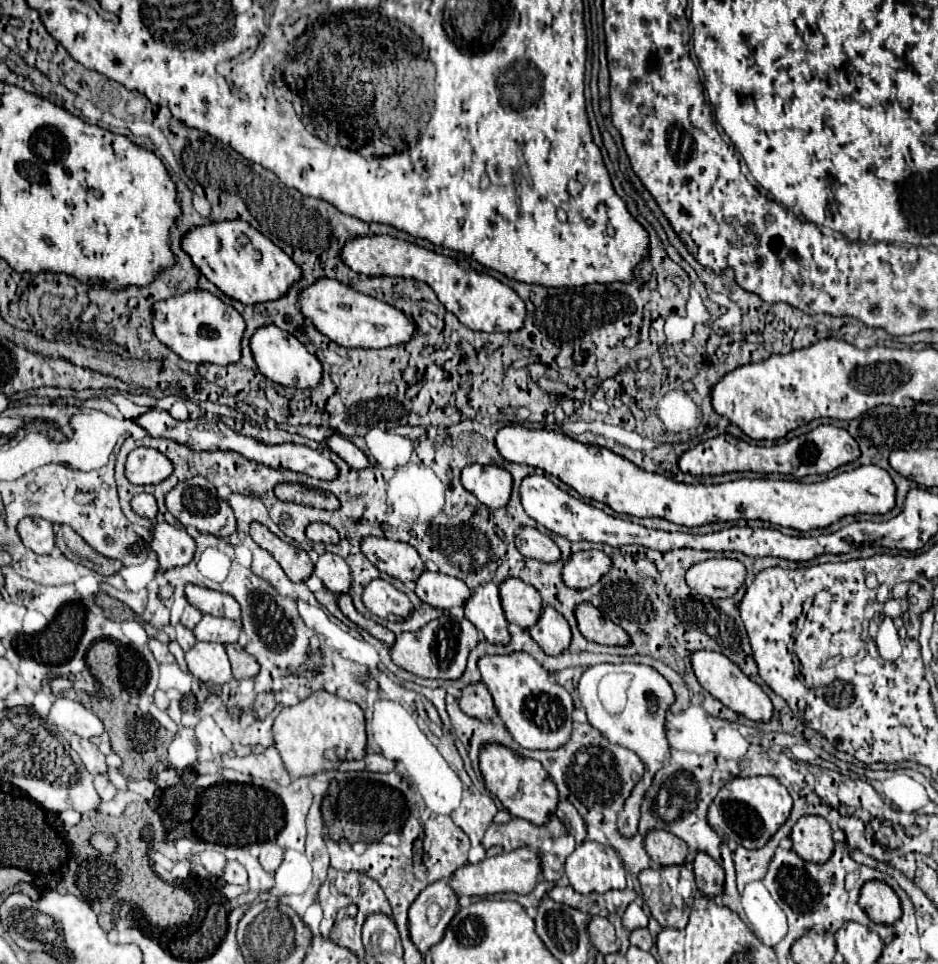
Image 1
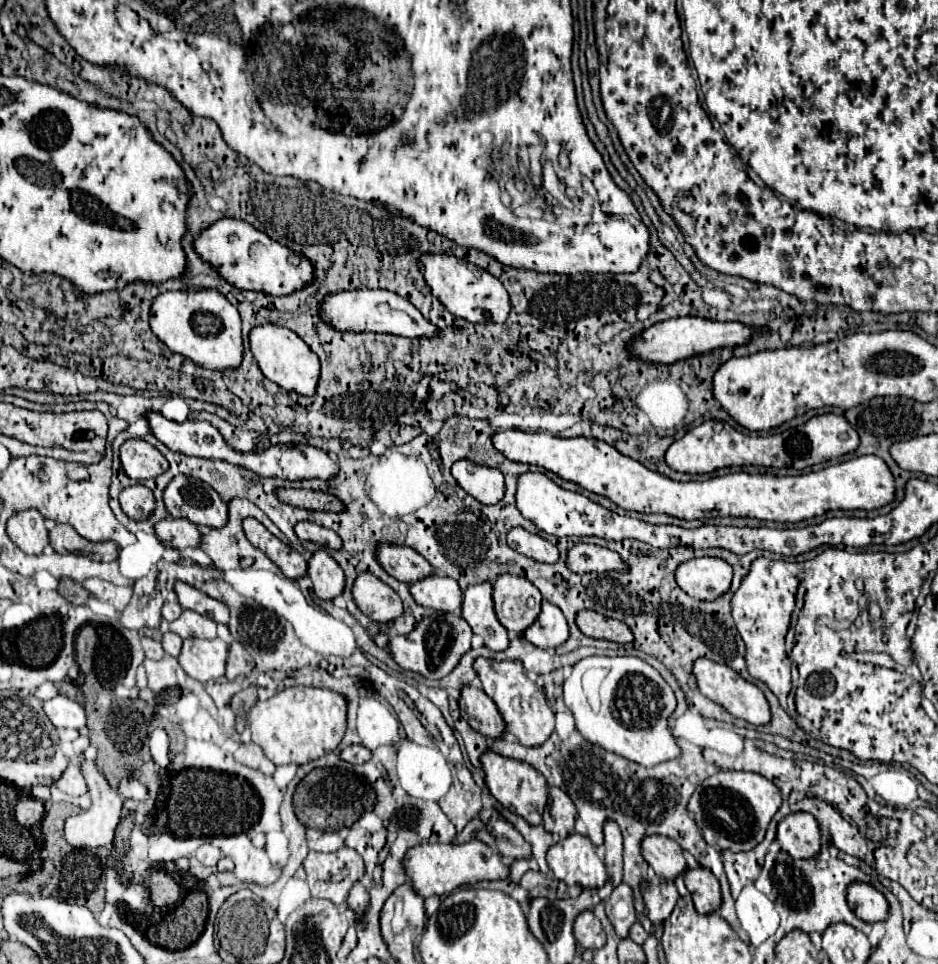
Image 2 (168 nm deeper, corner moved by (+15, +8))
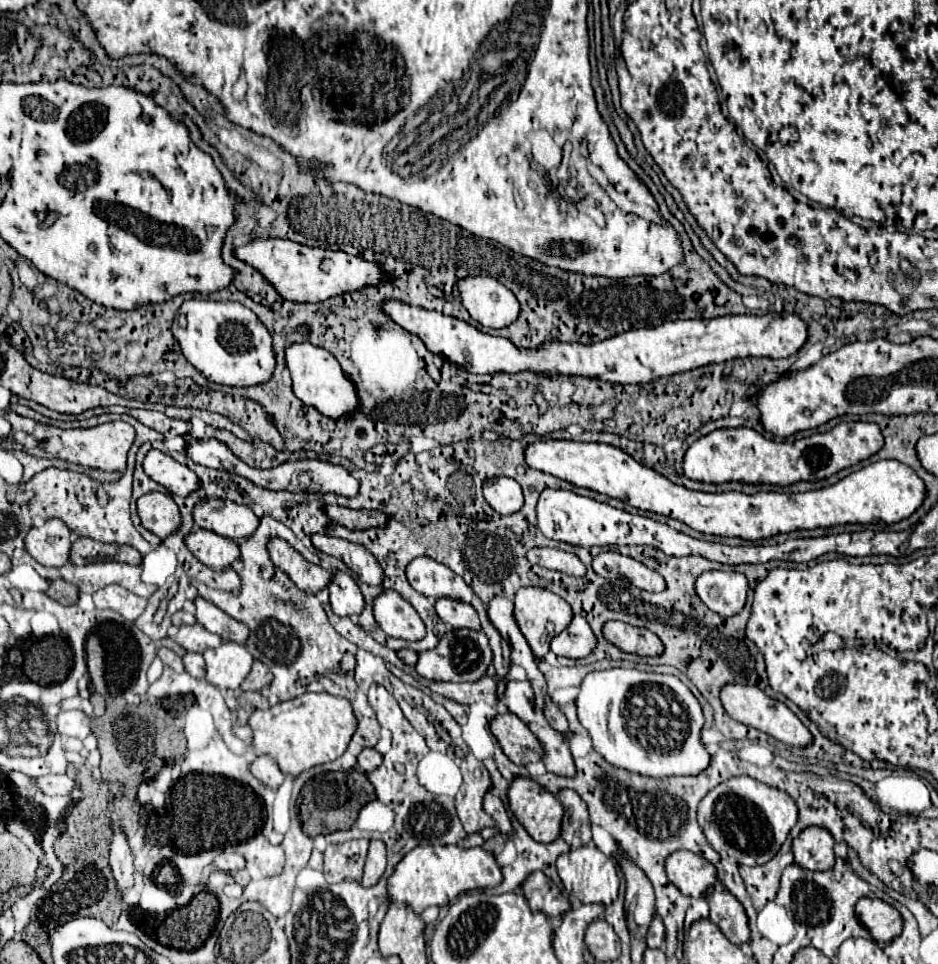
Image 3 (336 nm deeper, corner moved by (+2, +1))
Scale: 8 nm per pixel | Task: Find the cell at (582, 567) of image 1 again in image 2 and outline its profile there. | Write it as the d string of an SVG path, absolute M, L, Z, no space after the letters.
M584 542L574 544L568 550L566 564L568 564L568 570L572 570L576 574L606 572L606 570L622 570L624 568L624 562L616 552L596 546L596 544L584 544Z

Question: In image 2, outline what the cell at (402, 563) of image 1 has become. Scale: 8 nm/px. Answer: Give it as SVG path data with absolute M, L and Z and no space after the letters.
M376 544L376 558L382 568L400 582L412 584L420 578L426 578L432 572L432 566L420 556L414 548L402 544Z

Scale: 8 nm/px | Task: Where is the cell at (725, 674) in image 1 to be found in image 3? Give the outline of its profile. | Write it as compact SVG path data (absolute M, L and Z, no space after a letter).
M725 685L721 691L721 701L725 711L739 723L759 729L771 737L775 737L777 741L791 745L791 747L809 747L809 743L813 743L813 735L809 733L809 729L801 723L801 719L783 703L767 697L759 687L749 687L749 685Z

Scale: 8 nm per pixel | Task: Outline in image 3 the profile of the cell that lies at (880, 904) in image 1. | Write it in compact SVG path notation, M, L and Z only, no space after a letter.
M863 897L857 901L855 911L873 941L885 943L885 941L893 941L901 935L901 929L903 929L901 913L895 907L891 907L889 903L881 901L881 899Z

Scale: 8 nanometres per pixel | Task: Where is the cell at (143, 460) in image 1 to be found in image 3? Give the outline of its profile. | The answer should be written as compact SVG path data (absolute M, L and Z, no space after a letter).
M157 449L147 453L143 467L145 467L145 473L153 481L163 485L173 495L187 497L187 495L191 495L193 491L199 489L199 479L193 471L189 471L187 465L177 463L171 455L161 453Z

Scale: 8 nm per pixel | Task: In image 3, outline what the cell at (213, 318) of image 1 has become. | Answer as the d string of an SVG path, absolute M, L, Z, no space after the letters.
M185 301L179 313L187 315L187 327L173 323L173 335L179 341L187 361L199 369L207 381L229 387L251 387L267 383L275 371L273 339L259 317L237 301Z

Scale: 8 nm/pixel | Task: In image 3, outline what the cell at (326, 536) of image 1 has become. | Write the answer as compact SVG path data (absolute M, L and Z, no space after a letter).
M313 535L313 547L321 553L333 555L337 559L341 559L343 563L347 563L347 567L359 575L361 581L365 581L367 585L375 587L383 583L383 569L377 563L377 559L373 557L373 553L369 553L363 545L345 541L345 539L337 539L337 537L329 537L329 535Z

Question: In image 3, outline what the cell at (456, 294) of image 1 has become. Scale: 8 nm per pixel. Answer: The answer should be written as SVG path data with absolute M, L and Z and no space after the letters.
M465 277L459 291L465 309L483 327L507 327L519 317L517 297L493 277Z

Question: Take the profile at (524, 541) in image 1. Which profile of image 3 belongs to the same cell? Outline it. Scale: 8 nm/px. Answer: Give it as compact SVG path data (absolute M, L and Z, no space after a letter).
M535 547L527 553L527 559L535 565L561 571L565 575L573 577L583 577L585 575L585 565L579 561L577 555L561 551L561 549L549 549L549 547Z

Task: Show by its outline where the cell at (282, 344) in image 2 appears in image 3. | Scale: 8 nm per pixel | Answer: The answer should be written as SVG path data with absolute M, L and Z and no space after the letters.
M295 343L289 345L285 351L287 369L293 377L293 391L295 395L309 407L315 407L319 413L331 419L349 419L353 411L359 407L357 389L355 383L343 373L339 361L321 347L315 347L311 343Z

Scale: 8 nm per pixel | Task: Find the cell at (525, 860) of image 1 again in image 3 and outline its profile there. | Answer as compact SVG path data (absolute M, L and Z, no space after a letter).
M425 845L409 851L387 877L389 901L397 905L411 907L415 913L431 905L447 905L455 895L469 889L487 889L497 887L503 881L501 869L495 863L495 857L481 847L465 849L459 845Z

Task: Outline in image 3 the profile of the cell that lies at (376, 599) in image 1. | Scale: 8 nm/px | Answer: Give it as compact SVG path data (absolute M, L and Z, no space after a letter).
M383 591L375 599L375 619L379 627L389 635L405 641L417 641L425 637L425 623L419 613L395 591Z

